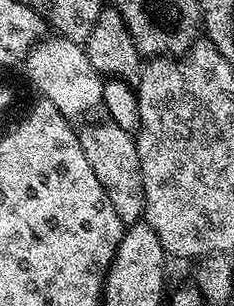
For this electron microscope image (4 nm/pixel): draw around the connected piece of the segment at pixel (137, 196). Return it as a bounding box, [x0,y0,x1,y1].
[78,119,145,223]

